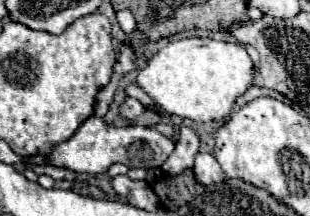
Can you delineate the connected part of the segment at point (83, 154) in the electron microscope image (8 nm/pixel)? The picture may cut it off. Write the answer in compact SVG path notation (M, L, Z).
M93 115L77 129L77 133L69 141L53 147L53 151L47 155L47 161L55 167L65 167L75 173L89 173L89 175L107 173L107 169L113 163L123 163L127 167L153 169L165 163L165 159L171 155L173 145L175 143L167 139L165 135L161 135L157 129L149 129L141 125L113 127L113 125L107 125L101 117Z

